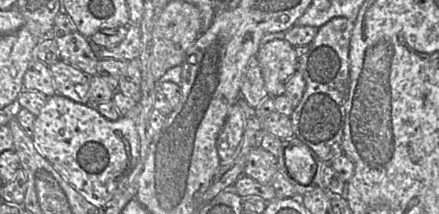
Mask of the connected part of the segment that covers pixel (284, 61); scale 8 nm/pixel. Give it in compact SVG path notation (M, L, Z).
M285 39L273 40L260 47L255 60L261 68L269 97L284 95L286 81L298 69L295 47Z

